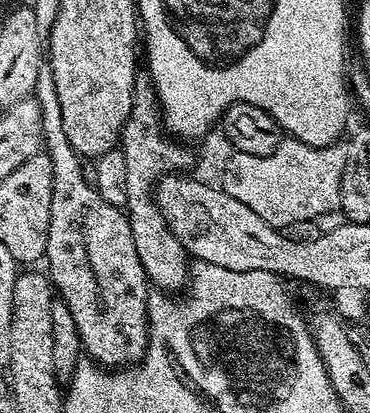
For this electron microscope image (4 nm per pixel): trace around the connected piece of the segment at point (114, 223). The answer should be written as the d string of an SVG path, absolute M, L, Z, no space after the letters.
M46 64L41 66L38 72L38 84L36 85L35 100L38 108L42 112L42 136L44 137L43 153L50 156L50 164L52 165L52 195L50 196L50 232L46 240L46 248L44 249L44 258L48 267L46 273L52 279L52 285L57 291L60 290L66 296L68 307L70 308L70 316L74 316L74 324L78 324L78 336L83 353L87 355L91 361L105 368L127 368L136 365L143 358L146 348L148 347L148 296L150 293L150 283L148 273L142 268L142 260L138 260L138 248L134 248L134 232L128 223L128 215L123 209L114 204L106 204L106 200L102 200L102 196L97 192L95 185L84 175L85 163L82 161L81 155L77 154L74 147L70 144L70 140L66 136L66 127L62 125L62 106L58 104L58 92L54 88L54 72Z

